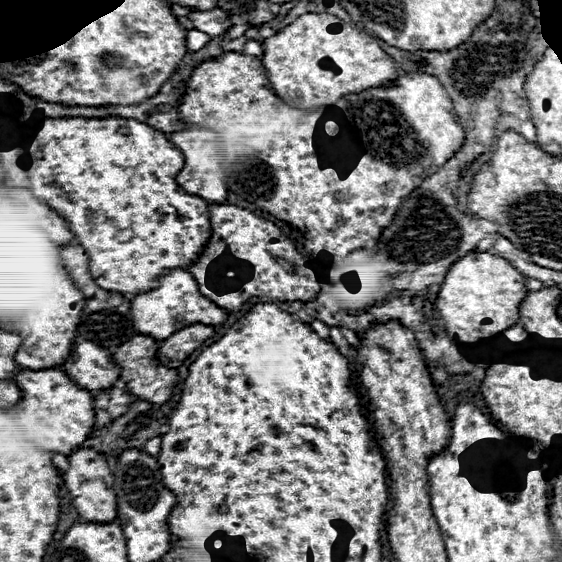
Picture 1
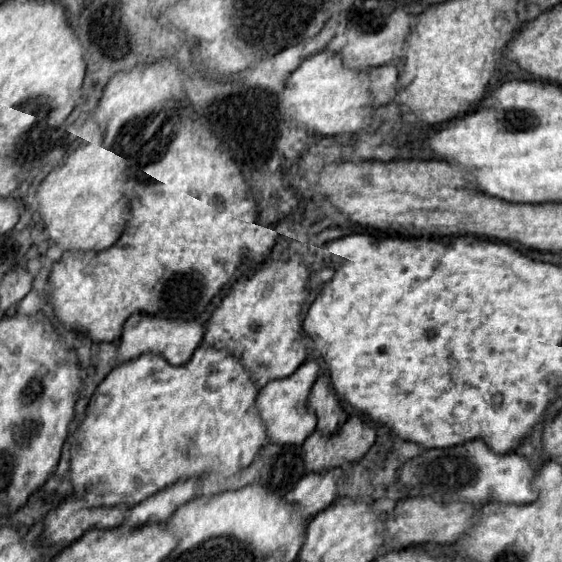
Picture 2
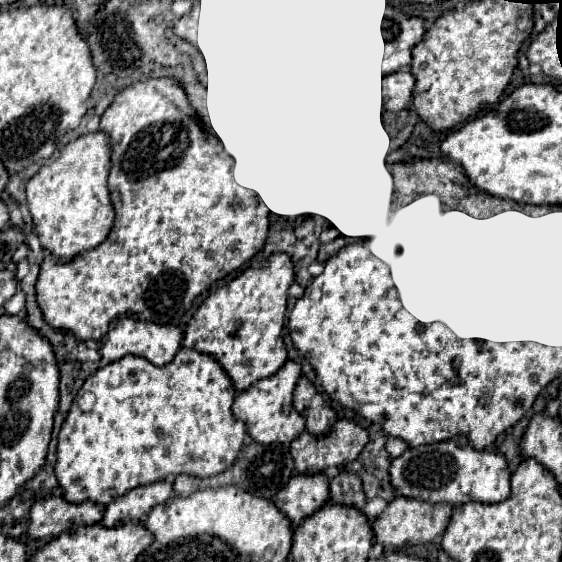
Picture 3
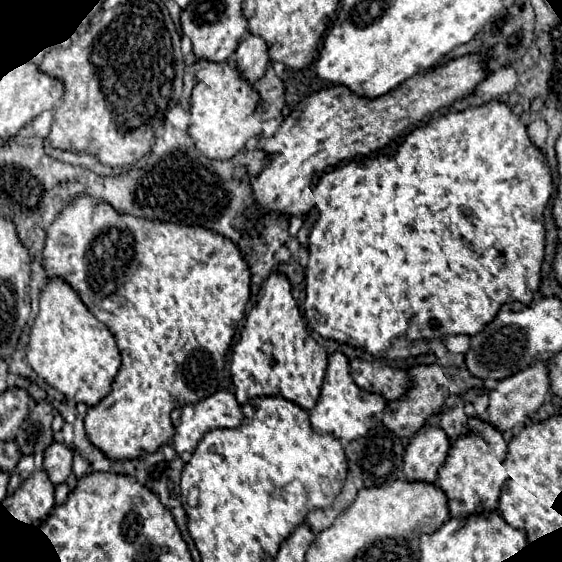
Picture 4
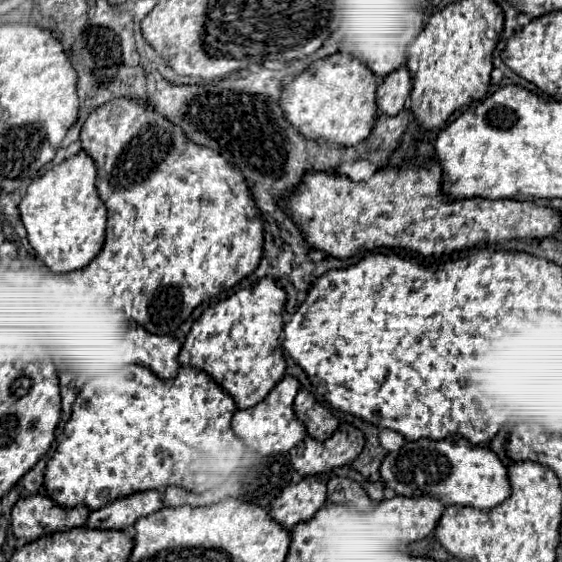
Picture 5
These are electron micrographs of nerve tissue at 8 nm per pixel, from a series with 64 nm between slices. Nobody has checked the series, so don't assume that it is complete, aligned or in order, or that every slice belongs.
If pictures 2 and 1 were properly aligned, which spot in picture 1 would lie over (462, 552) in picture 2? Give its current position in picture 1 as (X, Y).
(64, 516)

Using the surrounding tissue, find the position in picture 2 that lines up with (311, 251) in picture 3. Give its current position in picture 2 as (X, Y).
(317, 258)

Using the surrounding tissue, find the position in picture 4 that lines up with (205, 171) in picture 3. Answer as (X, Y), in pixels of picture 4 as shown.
(165, 247)

